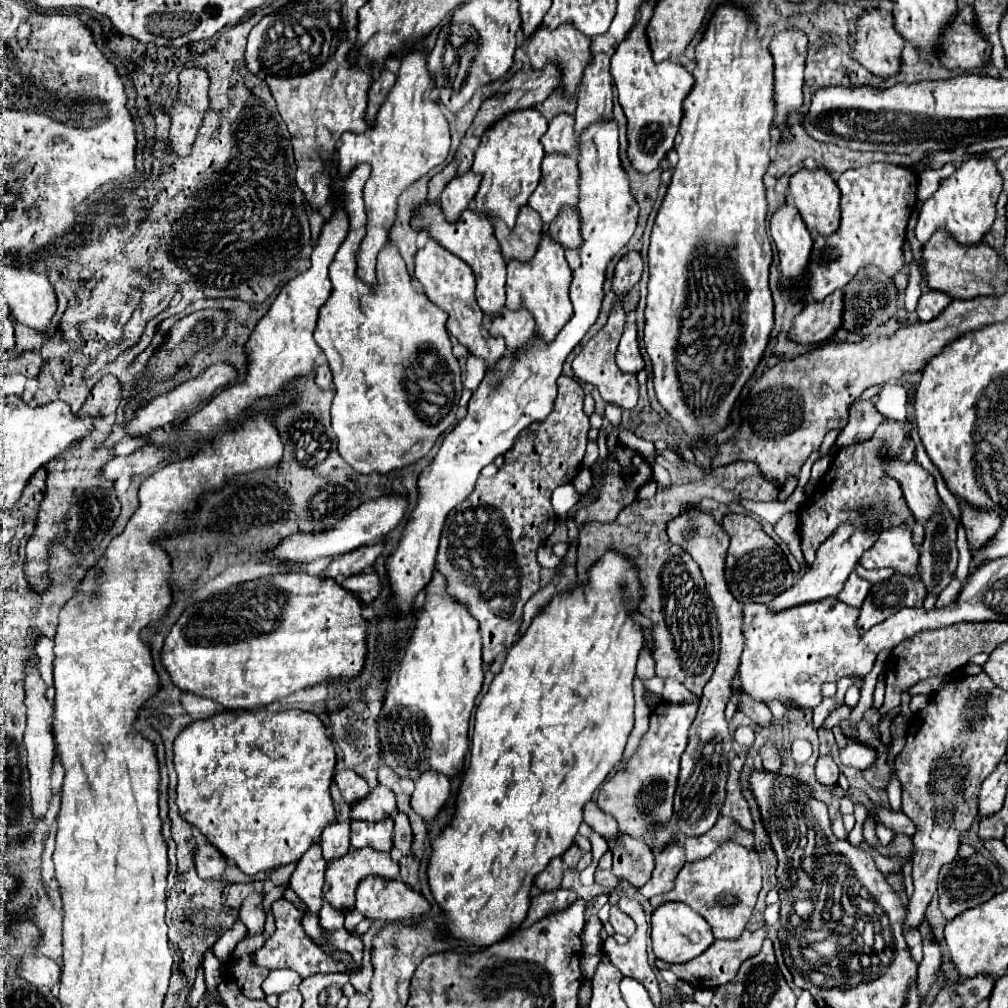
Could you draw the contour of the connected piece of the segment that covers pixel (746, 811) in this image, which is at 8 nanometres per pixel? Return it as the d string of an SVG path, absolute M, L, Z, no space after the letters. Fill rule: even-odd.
M742 754L734 756L728 764L730 774L728 774L726 798L724 798L724 804L720 808L720 814L734 818L742 828L754 832L754 820L752 820L752 814L750 814L750 806L744 798L744 790L742 790L742 784L740 784L742 766L744 766L744 756Z

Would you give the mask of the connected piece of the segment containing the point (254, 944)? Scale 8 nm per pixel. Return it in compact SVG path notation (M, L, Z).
M262 934L254 936L254 938L246 938L232 952L232 964L234 966L230 966L230 976L236 980L236 984L242 990L242 994L246 998L252 998L252 1000L266 998L266 994L264 994L260 986L266 980L268 970L250 966L250 952L258 950L262 946L262 940L264 940Z

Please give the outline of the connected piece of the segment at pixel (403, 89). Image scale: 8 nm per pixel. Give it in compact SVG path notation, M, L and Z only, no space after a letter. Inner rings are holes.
M412 52L402 58L394 88L378 112L378 122L364 134L344 134L338 146L338 176L348 178L360 164L370 164L372 174L364 186L368 230L356 254L356 274L370 288L376 288L376 258L378 252L390 242L390 232L398 214L398 198L418 178L426 176L432 168L444 164L450 150L448 122L436 102L430 100L434 82L426 70L422 54Z

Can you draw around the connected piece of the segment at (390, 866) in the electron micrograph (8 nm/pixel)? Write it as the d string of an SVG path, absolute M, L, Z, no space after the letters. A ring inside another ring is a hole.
M368 846L360 848L360 850L350 848L346 856L330 860L326 864L326 884L330 888L324 894L324 900L330 902L330 906L336 908L336 910L342 910L342 912L352 910L354 908L354 892L356 892L358 884L362 882L362 878L368 878L368 876L382 876L382 878L398 880L400 870L398 870L398 864L386 852L376 852L374 848L368 848Z

